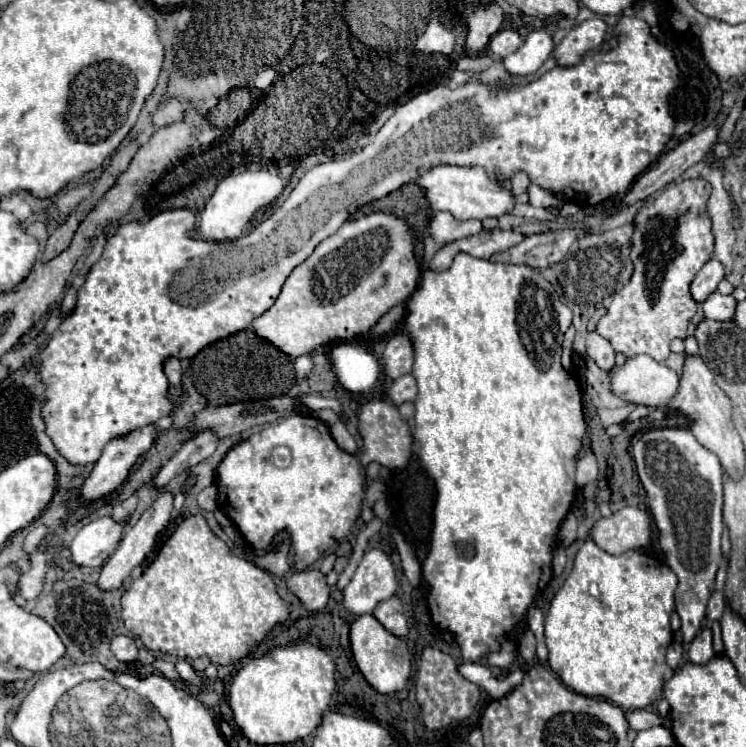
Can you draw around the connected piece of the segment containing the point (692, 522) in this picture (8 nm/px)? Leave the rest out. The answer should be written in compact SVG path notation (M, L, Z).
M651 429L641 435L633 447L633 461L639 473L639 479L649 497L649 511L653 515L655 527L659 531L659 549L665 555L667 567L679 577L679 589L693 589L699 595L697 603L677 607L681 617L681 633L685 643L689 643L705 617L705 607L711 597L715 577L721 565L721 533L723 533L723 475L719 459L711 455L689 429Z

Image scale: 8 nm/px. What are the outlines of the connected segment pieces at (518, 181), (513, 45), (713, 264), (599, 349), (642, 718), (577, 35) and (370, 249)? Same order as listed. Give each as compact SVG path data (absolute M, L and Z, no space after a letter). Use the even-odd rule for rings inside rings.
M517 171L517 173L511 177L511 191L513 191L513 195L515 195L515 197L523 195L523 193L527 191L529 183L531 183L529 177L527 177L523 171Z
M503 29L499 33L495 33L489 41L489 49L497 55L497 57L503 57L503 55L509 55L513 51L517 51L521 47L523 39L521 35L515 31L515 29Z
M709 259L701 271L697 273L697 277L691 283L691 293L695 301L703 301L707 299L707 295L711 295L717 289L717 283L725 277L725 265L719 263L717 259Z
M595 331L587 335L587 353L603 371L609 371L615 365L615 351L611 343Z
M647 709L627 711L627 713L625 713L625 717L627 717L627 723L629 723L629 727L631 727L633 731L651 729L651 727L655 727L655 725L669 725L669 721L667 721L667 719L663 719L663 717L655 715L655 713L651 713L651 711L647 711Z
M599 17L583 21L581 25L573 27L569 35L555 45L553 57L561 67L575 67L581 63L587 51L595 49L605 35L605 23Z
M377 211L347 221L335 235L319 243L311 257L307 257L301 265L293 269L273 307L255 319L251 329L269 343L275 343L275 347L291 355L293 359L327 343L349 341L351 337L365 335L391 307L405 303L417 289L421 269L413 255L413 245L413 227L397 215Z

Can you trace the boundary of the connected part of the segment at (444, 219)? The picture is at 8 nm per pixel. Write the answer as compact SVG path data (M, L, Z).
M447 211L433 213L431 225L429 225L429 233L431 233L431 237L435 239L437 245L445 245L445 243L451 243L451 241L457 241L457 239L465 239L465 237L477 235L481 231L483 231L481 221L475 221L475 219L457 221Z

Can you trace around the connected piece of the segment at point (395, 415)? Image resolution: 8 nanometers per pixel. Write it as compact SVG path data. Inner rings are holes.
M369 401L361 407L359 413L359 433L365 441L365 453L361 453L361 463L367 465L371 461L377 461L391 469L403 469L411 459L411 447L413 447L413 433L411 425L401 419L397 405L389 401Z

